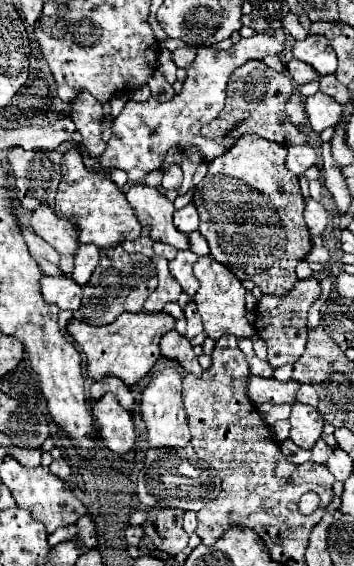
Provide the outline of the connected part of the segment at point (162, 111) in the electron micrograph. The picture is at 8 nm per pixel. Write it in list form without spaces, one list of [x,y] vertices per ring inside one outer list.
[[[273,20],[271,30],[265,34],[255,34],[251,38],[241,38],[237,44],[233,44],[229,50],[211,50],[207,46],[197,48],[197,58],[187,68],[187,80],[183,84],[181,94],[175,94],[169,102],[133,102],[129,100],[123,108],[123,112],[113,122],[113,136],[107,142],[107,150],[99,156],[99,162],[103,168],[123,168],[129,176],[129,182],[143,182],[145,174],[151,170],[161,168],[163,158],[171,146],[197,146],[199,152],[207,162],[213,158],[225,154],[225,148],[219,144],[201,138],[199,140],[199,128],[213,118],[219,116],[225,104],[225,86],[235,68],[245,64],[247,60],[263,60],[267,54],[279,54],[285,44],[285,32],[281,28],[281,22]]]

